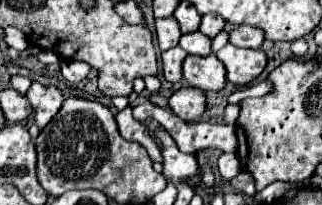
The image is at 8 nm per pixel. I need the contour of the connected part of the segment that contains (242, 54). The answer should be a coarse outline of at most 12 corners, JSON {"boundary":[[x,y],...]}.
{"boundary":[[226,45],[218,59],[228,81],[238,87],[254,81],[268,59],[262,49]]}

